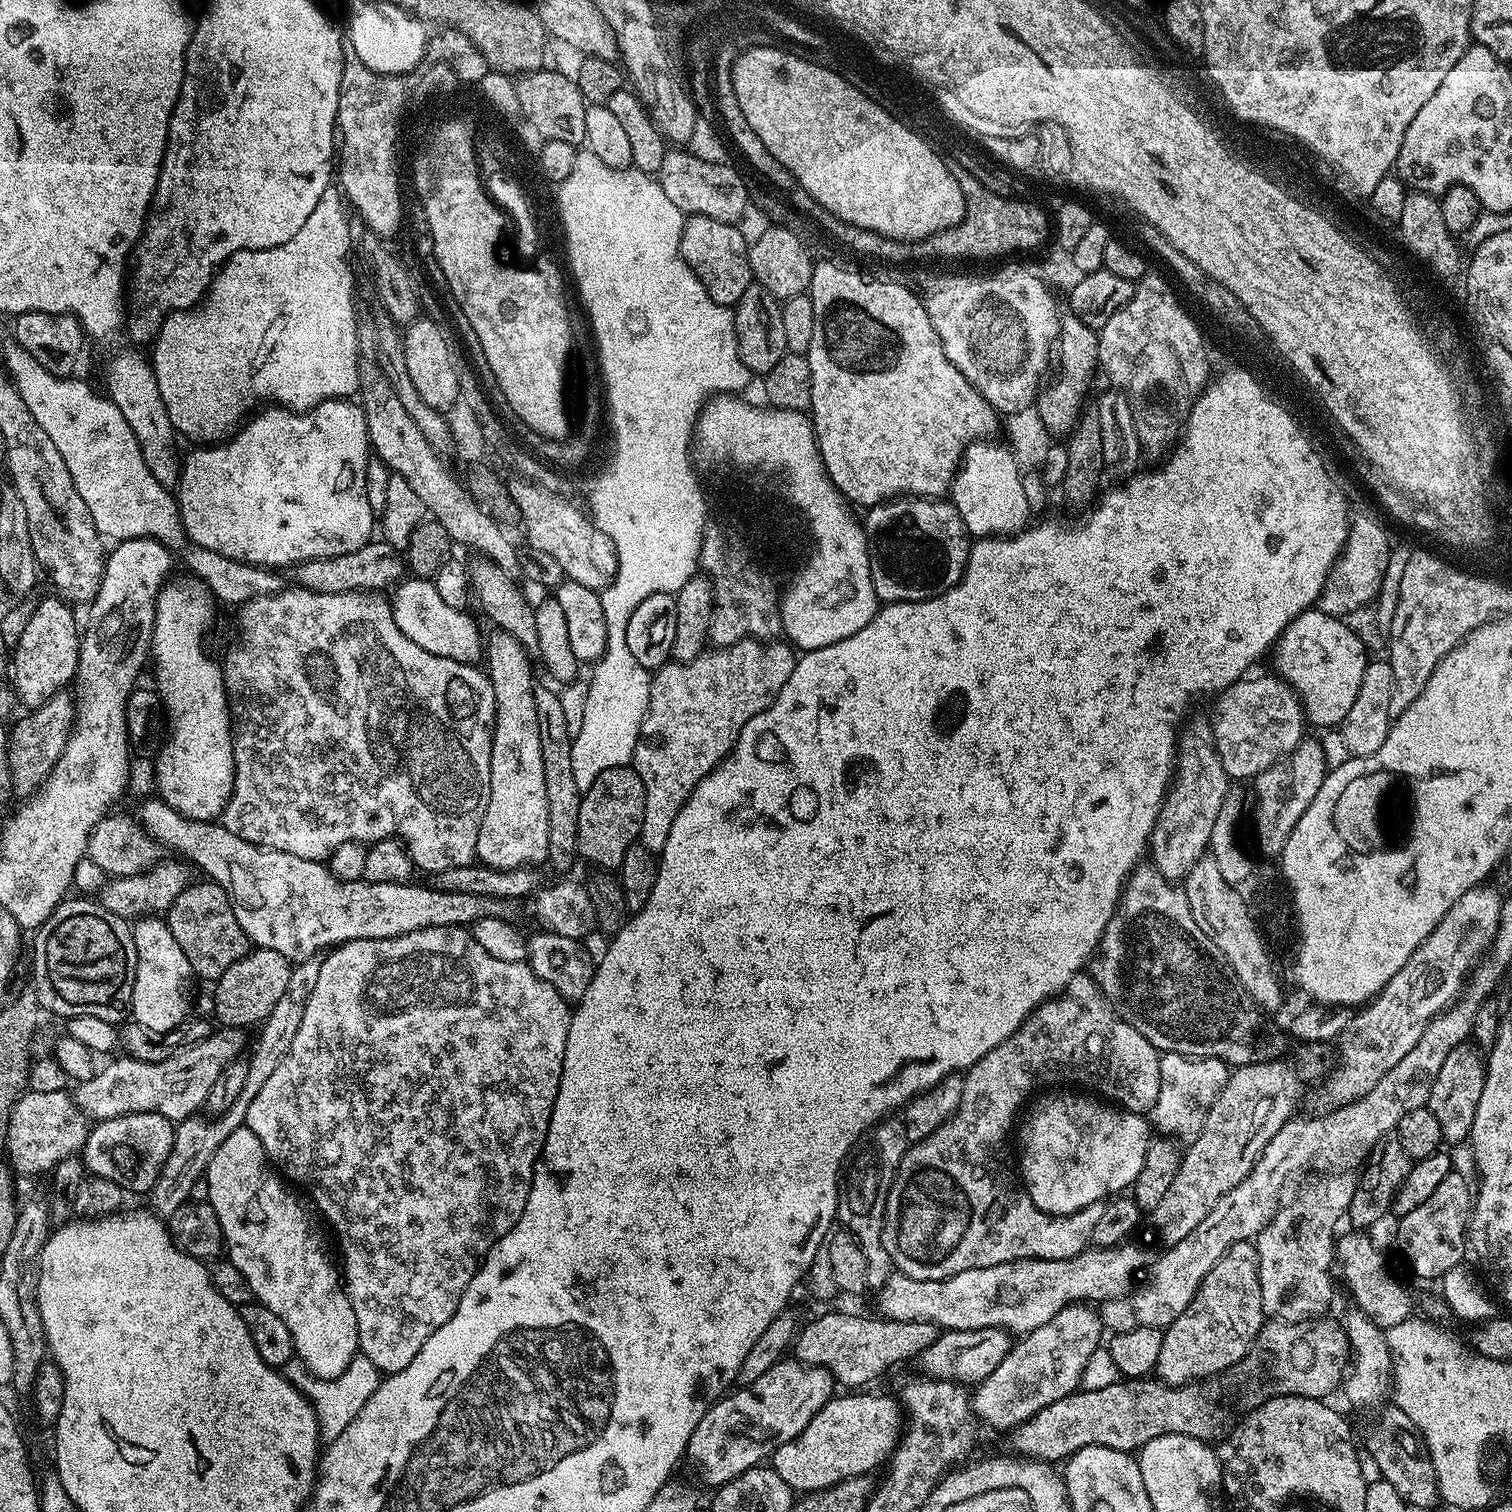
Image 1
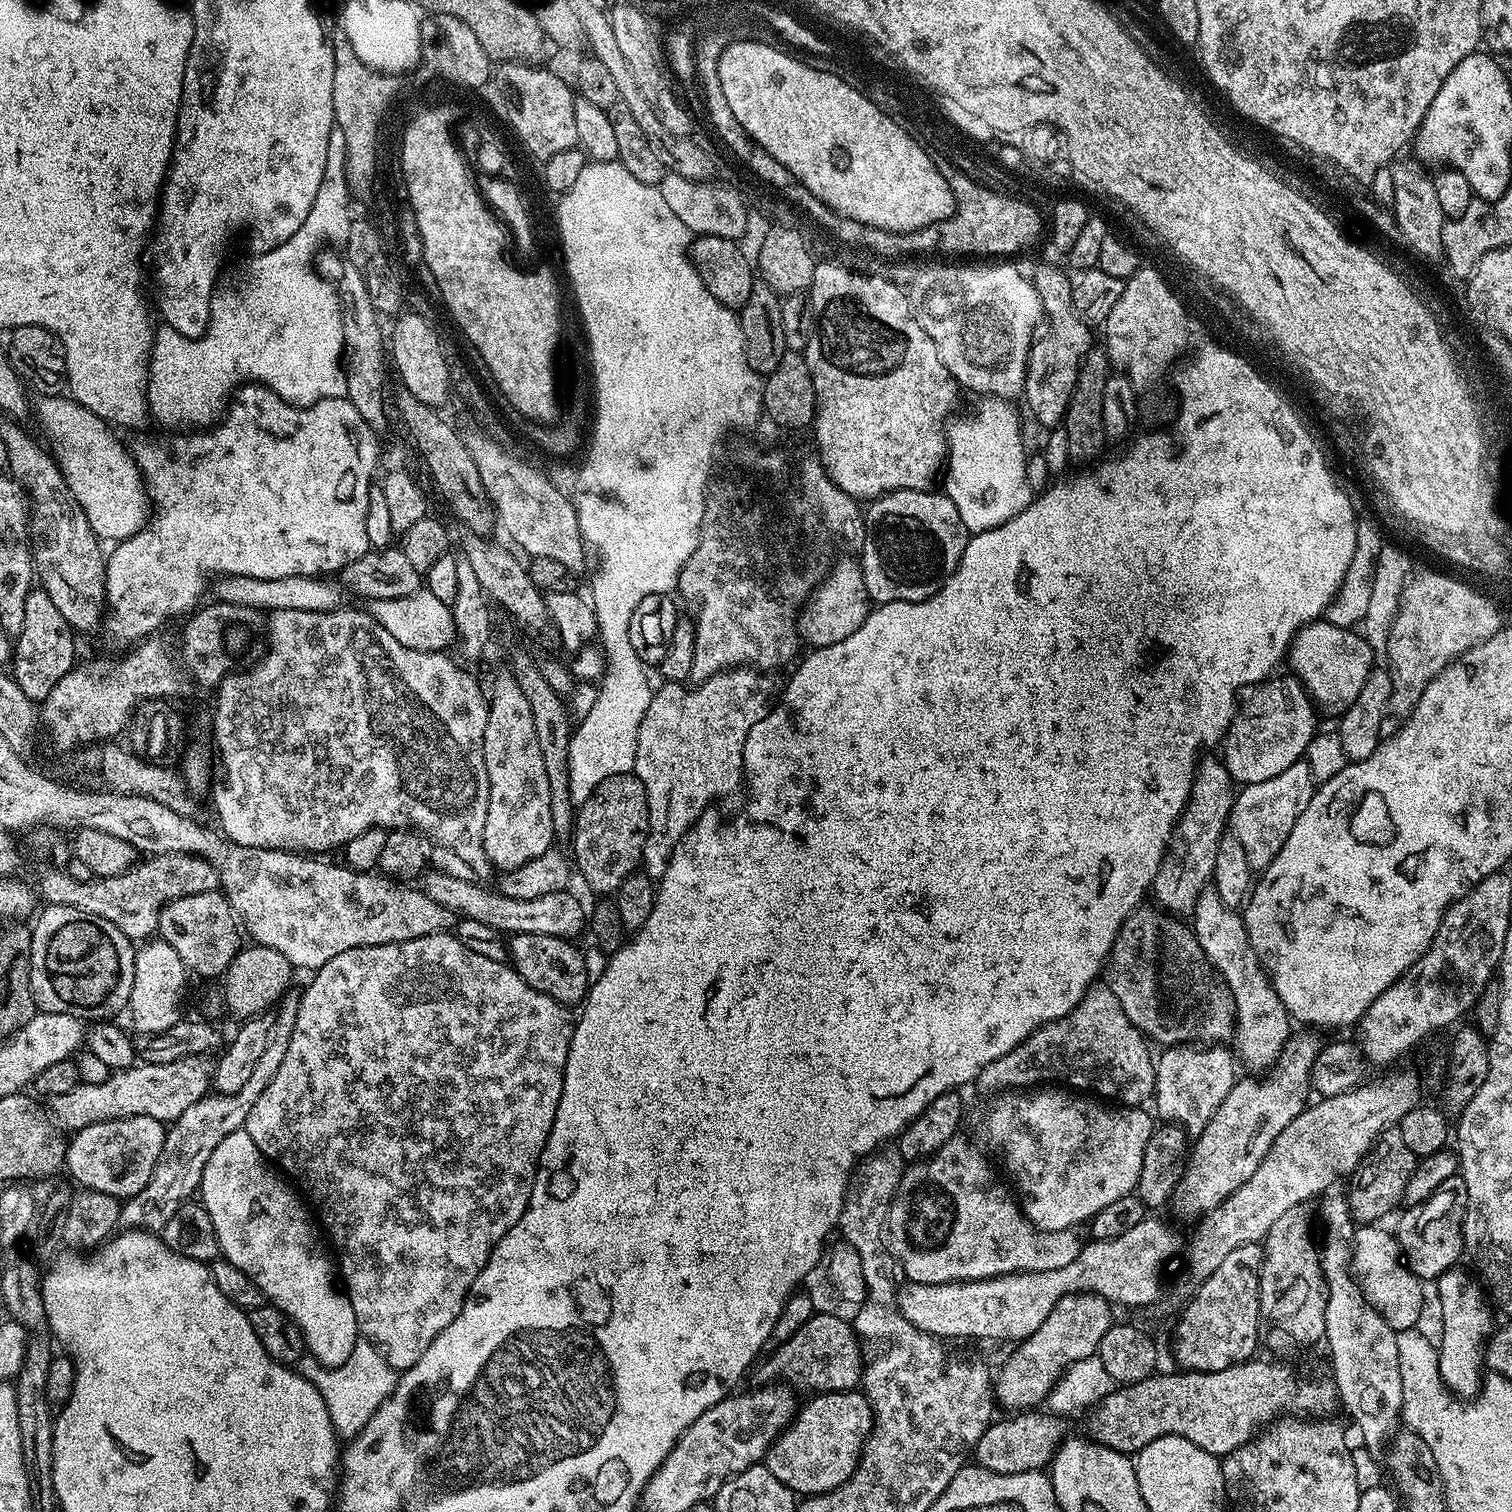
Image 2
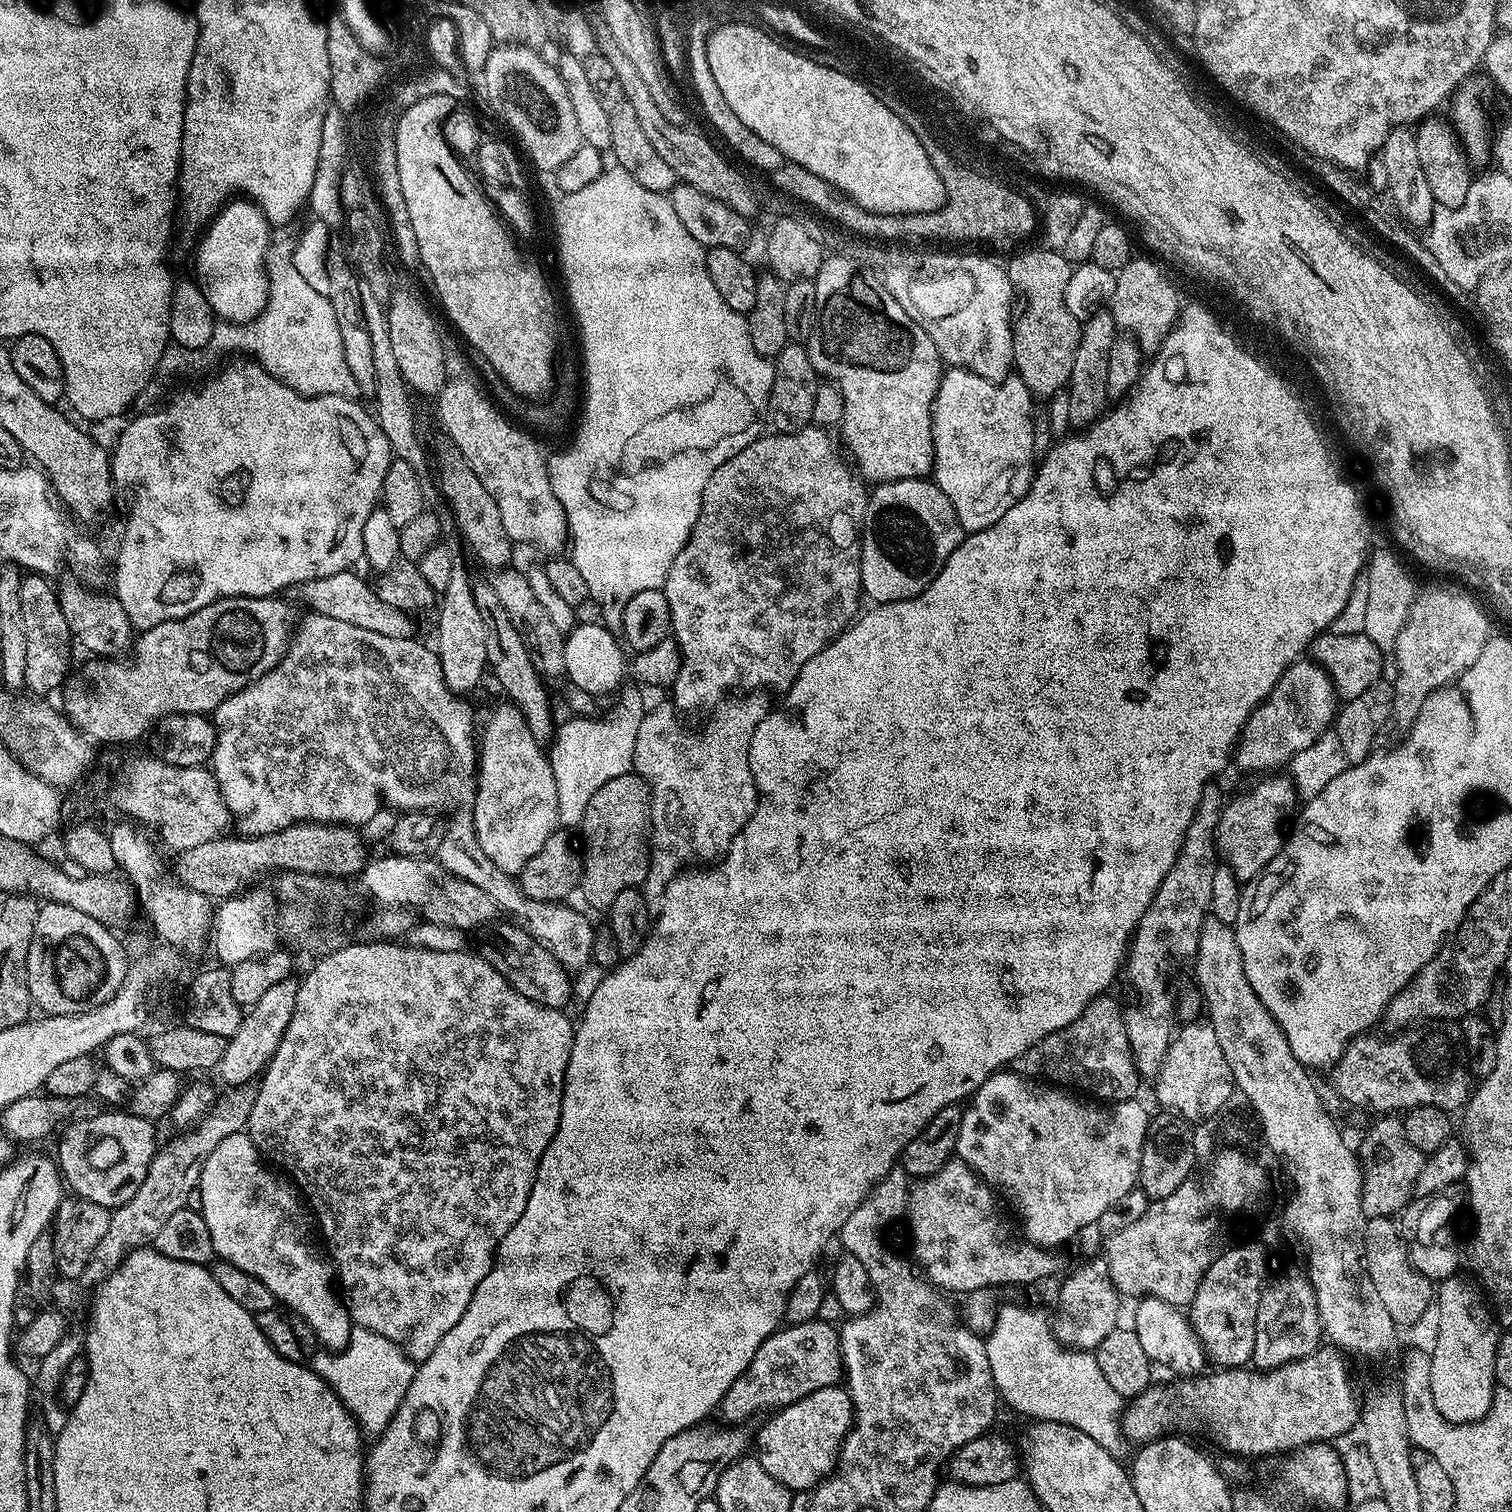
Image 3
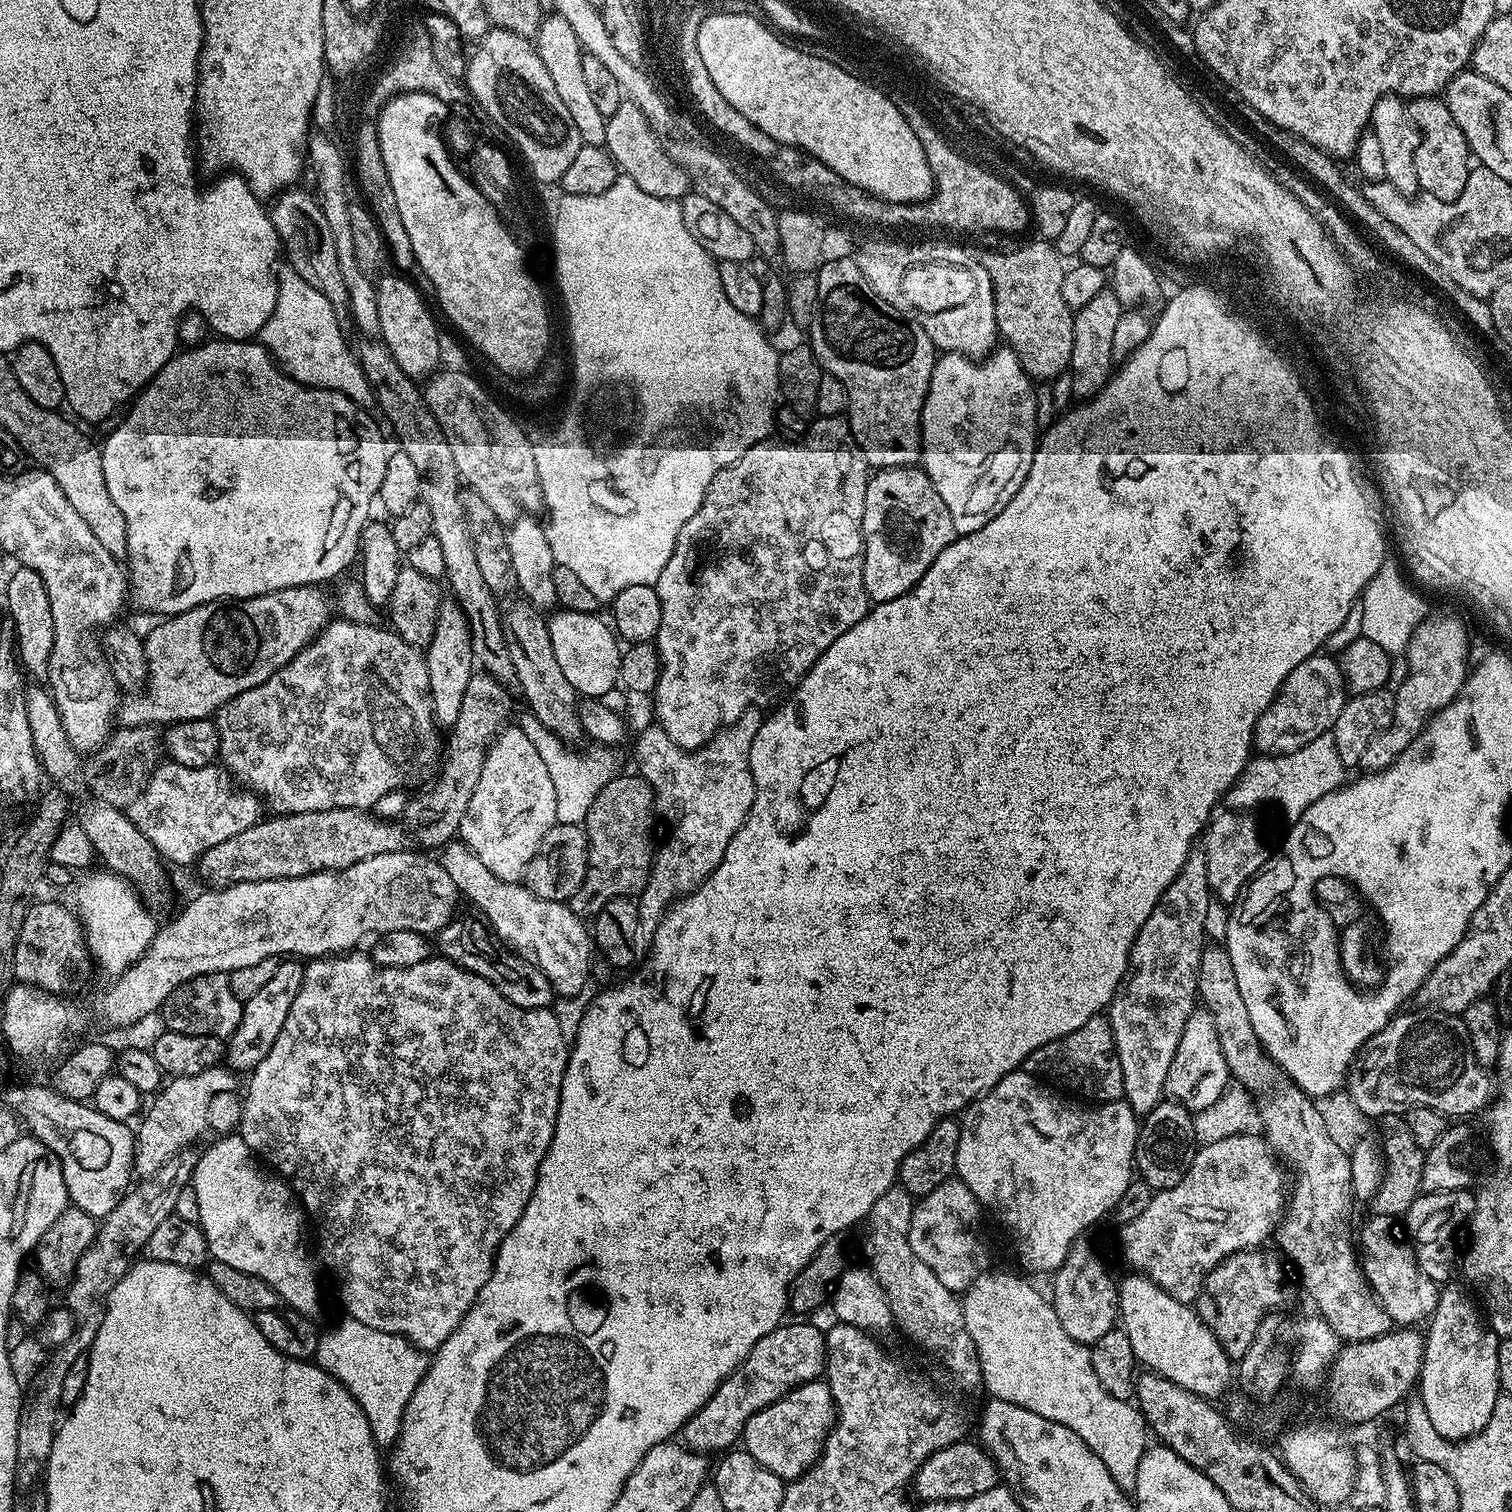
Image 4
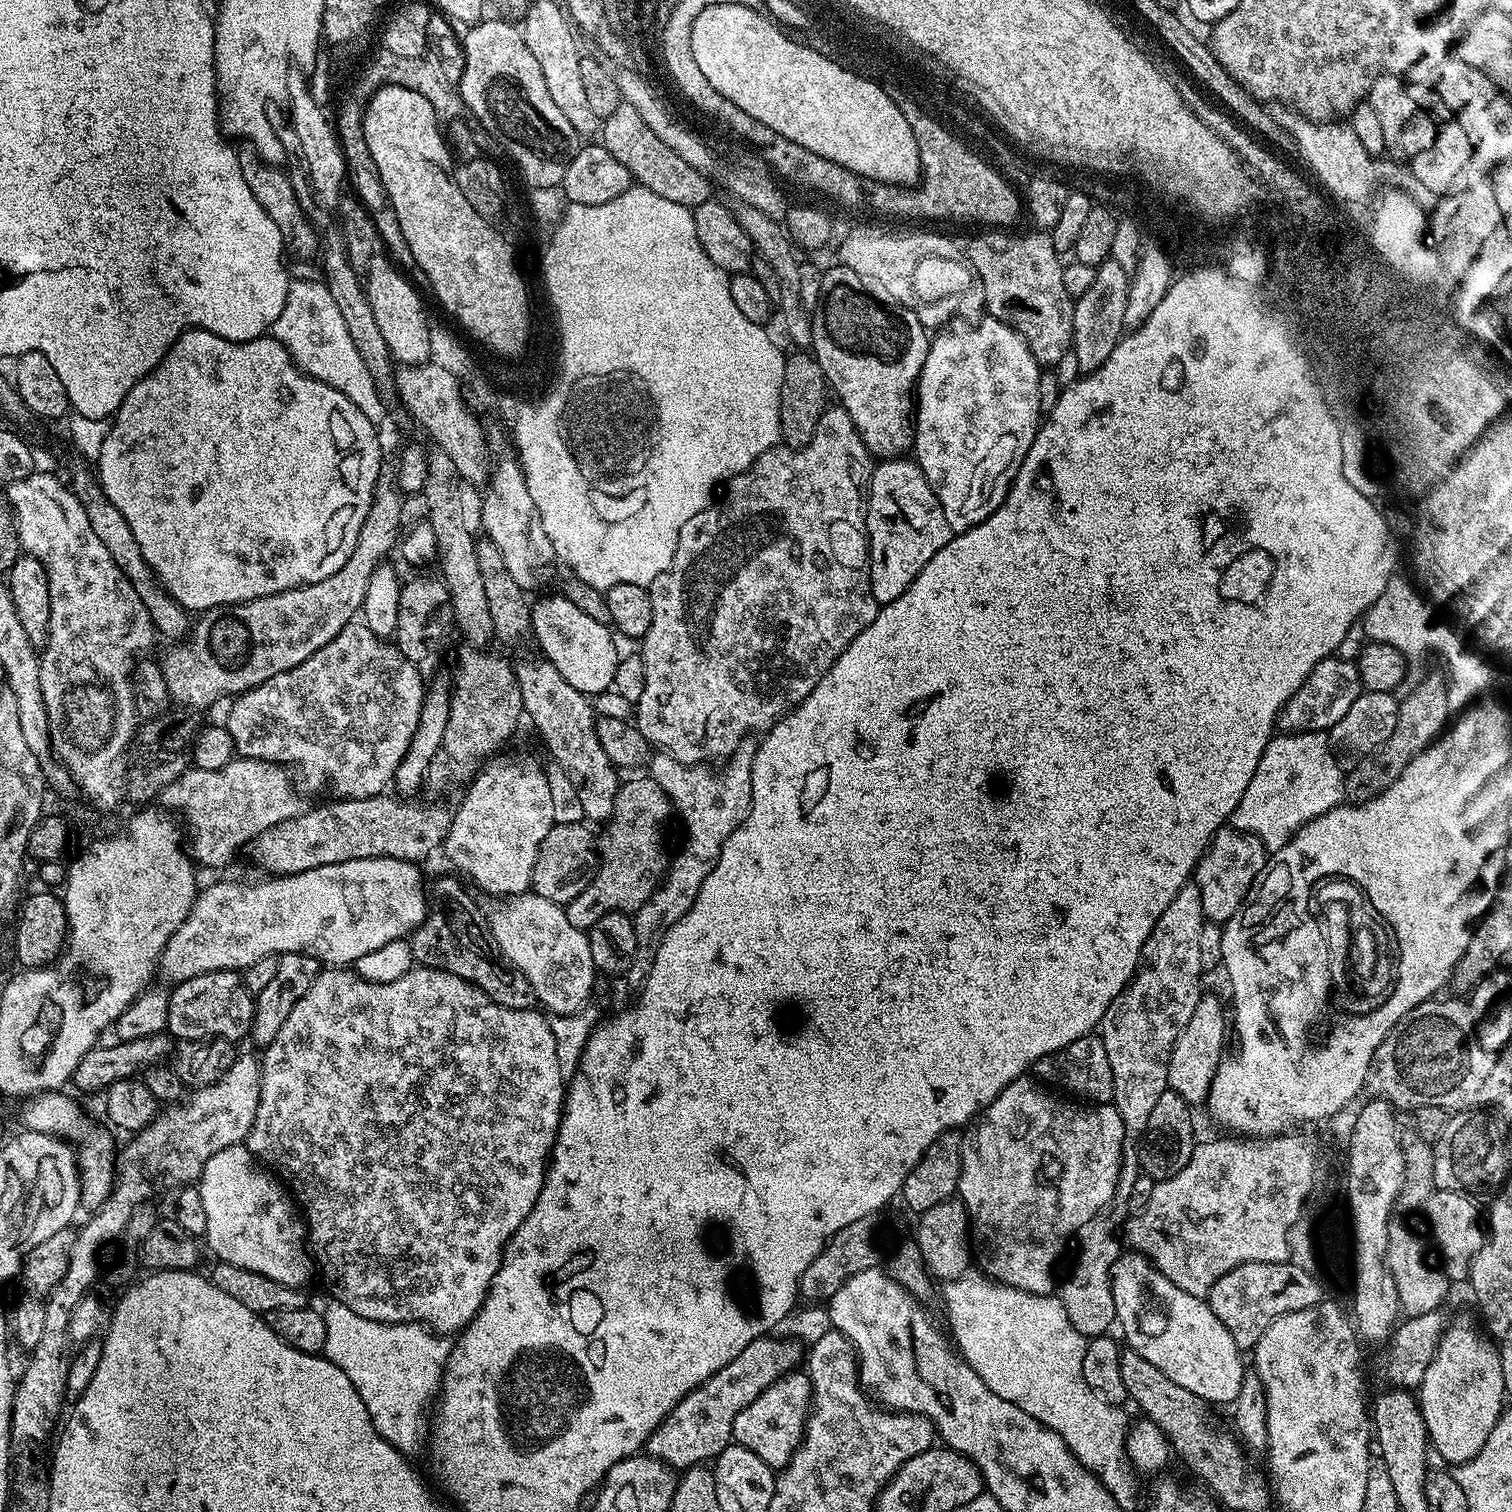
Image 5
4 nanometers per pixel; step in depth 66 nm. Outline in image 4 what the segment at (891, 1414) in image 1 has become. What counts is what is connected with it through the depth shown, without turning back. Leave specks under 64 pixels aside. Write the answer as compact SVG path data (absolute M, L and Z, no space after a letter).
M820 1378L807 1381L750 1417L742 1435L742 1448L779 1480L796 1480L820 1457L833 1423L834 1405L827 1383Z

